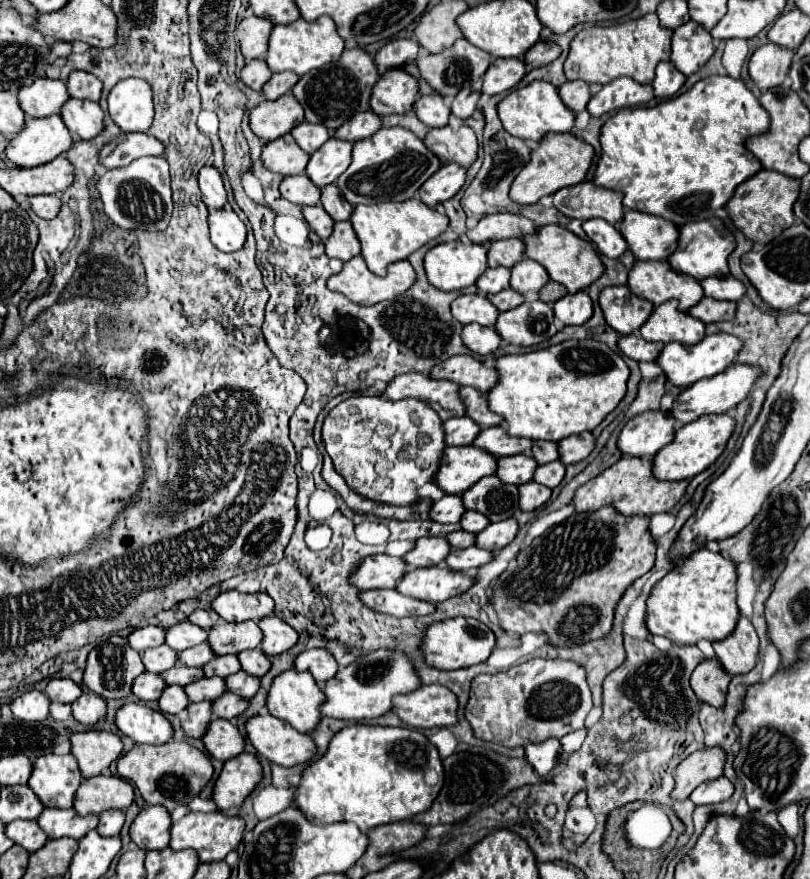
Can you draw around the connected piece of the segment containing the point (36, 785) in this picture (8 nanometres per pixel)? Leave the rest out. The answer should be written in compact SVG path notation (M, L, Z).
M42 755L32 767L28 787L40 797L44 807L70 809L74 805L74 793L82 781L76 759L68 755Z

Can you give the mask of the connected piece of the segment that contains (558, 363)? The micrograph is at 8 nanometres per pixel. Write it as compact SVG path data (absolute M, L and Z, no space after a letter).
M570 339L524 355L496 359L500 381L488 391L488 405L502 415L512 437L562 441L574 433L594 431L626 395L628 365L618 351L594 339Z

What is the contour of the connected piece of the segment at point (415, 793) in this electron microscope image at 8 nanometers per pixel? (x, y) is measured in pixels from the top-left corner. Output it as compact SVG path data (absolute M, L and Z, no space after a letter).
M352 725L352 727L346 727L342 731L338 731L332 741L330 741L330 747L326 751L326 755L314 763L310 763L302 775L302 781L298 785L298 795L296 795L296 807L302 809L308 819L314 819L316 823L334 823L334 821L350 821L350 823L356 823L358 829L362 829L362 833L378 827L378 825L386 825L386 823L394 823L394 821L406 821L406 819L412 819L414 815L430 809L432 801L438 797L440 789L442 789L442 783L444 783L444 769L442 769L442 761L440 761L440 755L438 755L438 749L428 741L428 737L424 737L420 731L416 729L408 729L408 727L380 727L380 725Z

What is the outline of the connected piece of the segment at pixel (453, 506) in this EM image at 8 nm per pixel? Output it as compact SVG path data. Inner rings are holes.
M444 495L440 501L436 501L432 505L430 519L438 521L438 523L458 523L464 511L466 509L464 509L464 505L460 507L458 495Z

